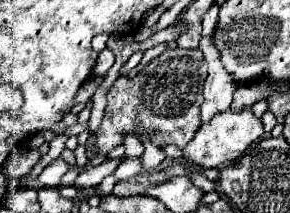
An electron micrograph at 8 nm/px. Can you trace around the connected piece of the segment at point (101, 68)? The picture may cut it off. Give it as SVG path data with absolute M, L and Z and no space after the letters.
M103 49L103 51L99 53L99 57L97 57L97 63L95 63L93 71L95 71L97 75L105 75L113 63L115 63L115 55L113 55L113 51Z

